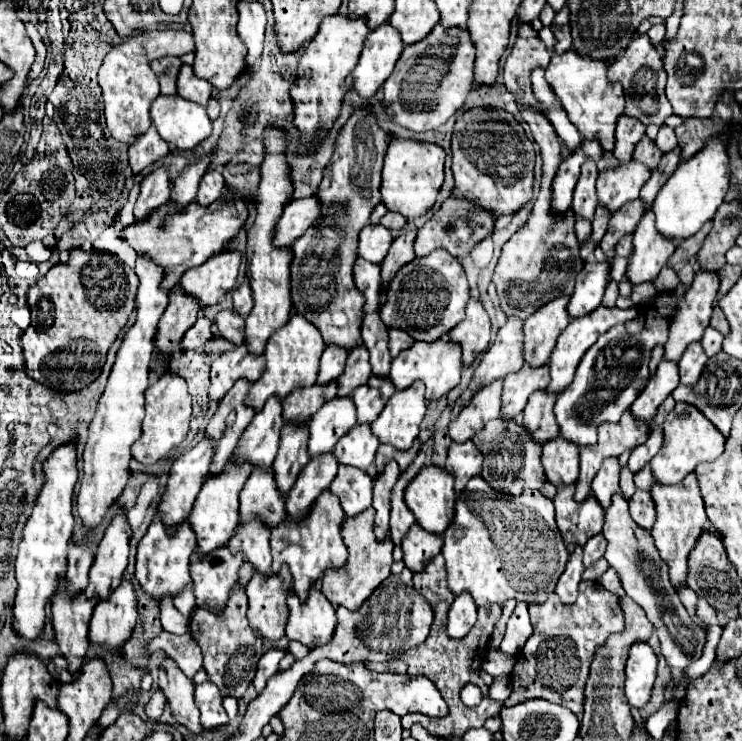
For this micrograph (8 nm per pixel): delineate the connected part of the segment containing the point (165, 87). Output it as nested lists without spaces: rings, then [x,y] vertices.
[[[161,57],[161,59],[153,59],[151,61],[151,69],[159,77],[163,95],[177,93],[175,91],[175,79],[177,79],[179,67],[181,67],[181,59],[179,57]]]

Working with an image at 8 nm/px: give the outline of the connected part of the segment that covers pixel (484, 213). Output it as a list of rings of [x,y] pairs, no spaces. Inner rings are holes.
[[[447,197],[441,205],[441,209],[417,231],[415,239],[415,255],[423,257],[429,255],[433,249],[445,249],[453,257],[465,257],[473,251],[473,247],[483,241],[485,237],[493,235],[495,231],[495,217],[493,211],[481,209],[481,205],[473,205],[473,201],[465,201],[463,197]]]

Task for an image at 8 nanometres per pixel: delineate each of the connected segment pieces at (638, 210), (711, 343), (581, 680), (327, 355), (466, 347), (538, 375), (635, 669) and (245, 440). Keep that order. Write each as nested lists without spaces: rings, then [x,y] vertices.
[[[641,199],[637,201],[629,201],[629,205],[625,205],[625,209],[621,209],[621,213],[615,213],[609,221],[609,229],[601,241],[601,249],[607,257],[607,263],[613,261],[613,247],[617,245],[617,241],[629,233],[635,231],[641,215],[645,213],[645,205]]]
[[[711,325],[705,329],[705,335],[701,339],[703,349],[705,349],[705,353],[709,357],[713,357],[713,355],[717,355],[721,351],[721,341],[723,341],[723,335],[717,329],[713,329]]]
[[[581,581],[579,597],[573,605],[563,605],[557,593],[549,593],[545,603],[533,603],[529,607],[533,635],[527,639],[525,647],[517,655],[517,665],[513,669],[513,693],[505,701],[507,707],[527,701],[531,697],[547,699],[571,709],[575,715],[583,713],[585,701],[585,681],[589,677],[589,665],[593,653],[607,641],[609,635],[621,633],[623,613],[619,597],[603,589],[599,583]]]
[[[327,345],[323,351],[323,357],[321,357],[321,369],[319,369],[317,383],[329,383],[329,381],[337,379],[343,373],[347,355],[349,355],[349,351],[345,347]]]
[[[479,299],[467,303],[467,317],[449,331],[449,339],[459,343],[463,349],[463,363],[469,365],[481,351],[489,347],[491,321]]]
[[[523,365],[517,373],[509,373],[503,385],[503,407],[501,413],[505,419],[517,417],[529,399],[529,395],[537,389],[545,389],[549,385],[549,367],[541,365],[541,369],[529,369]]]
[[[637,641],[629,649],[629,659],[625,667],[625,695],[629,705],[643,707],[651,697],[651,687],[655,683],[657,655],[649,643]]]
[[[269,397],[265,407],[253,417],[235,449],[237,461],[249,461],[255,467],[269,469],[279,445],[283,425],[283,407],[277,397]]]

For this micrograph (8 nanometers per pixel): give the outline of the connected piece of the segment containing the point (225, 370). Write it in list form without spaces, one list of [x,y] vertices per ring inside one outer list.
[[[245,341],[241,347],[237,345],[231,351],[221,353],[213,365],[211,365],[211,387],[209,387],[209,397],[211,399],[221,399],[237,379],[245,377],[249,381],[257,381],[261,373],[265,371],[265,357],[263,355],[251,355]]]

